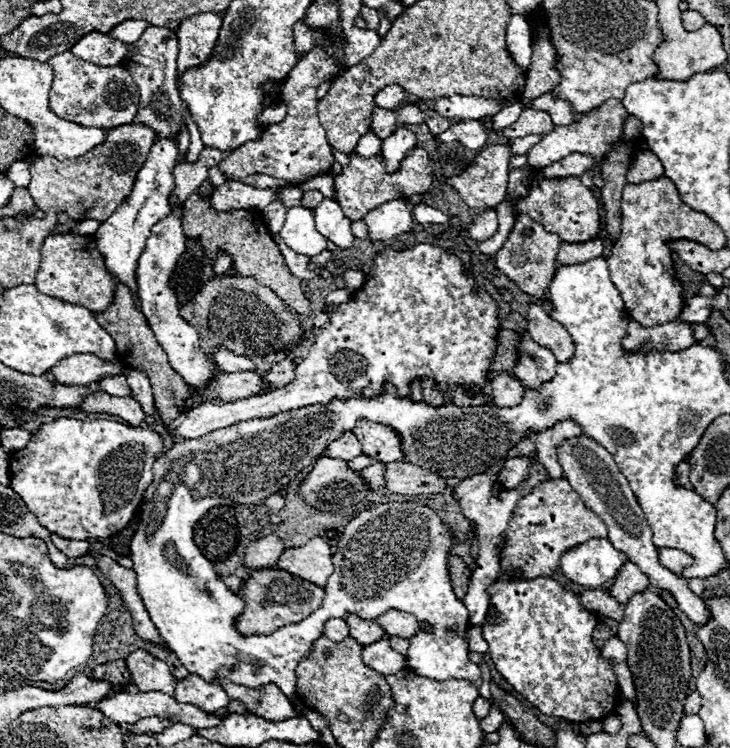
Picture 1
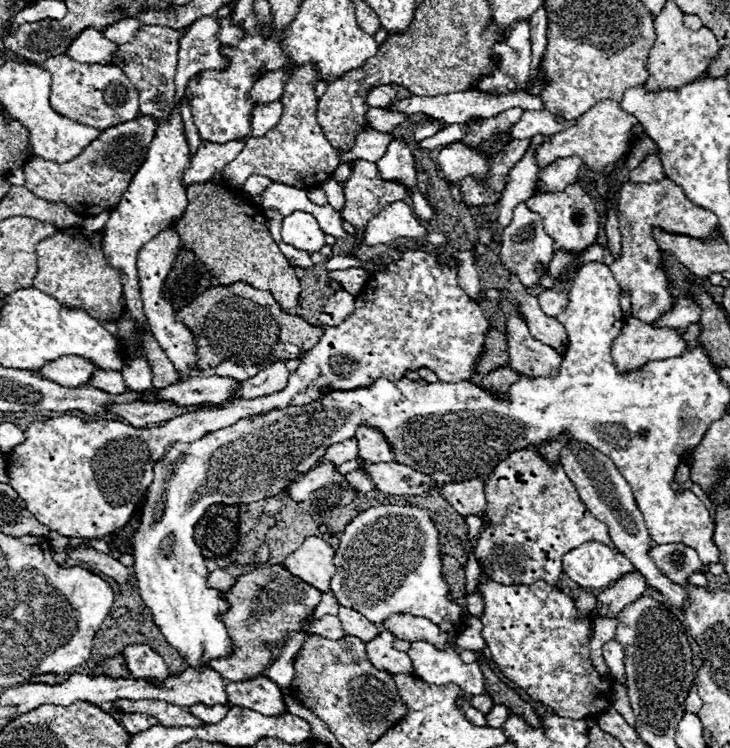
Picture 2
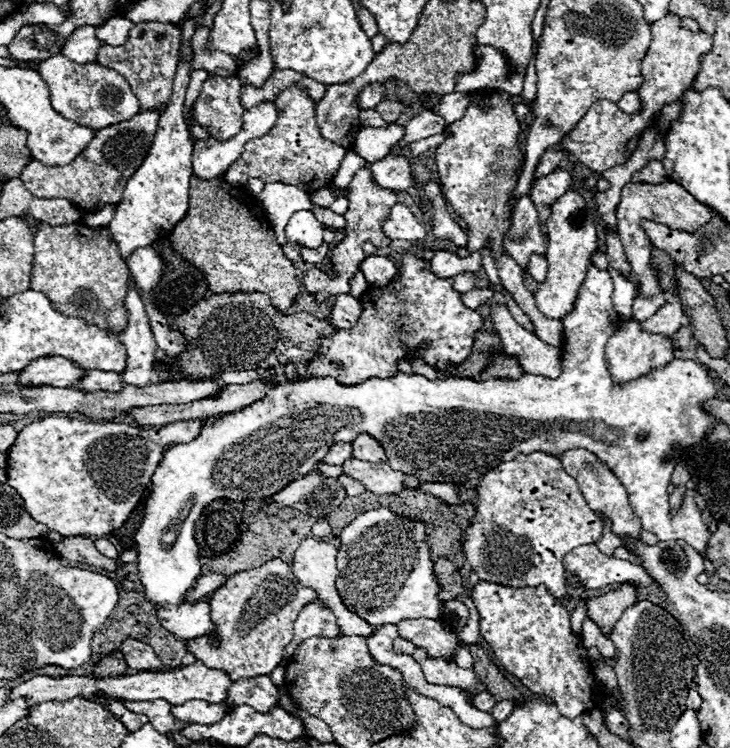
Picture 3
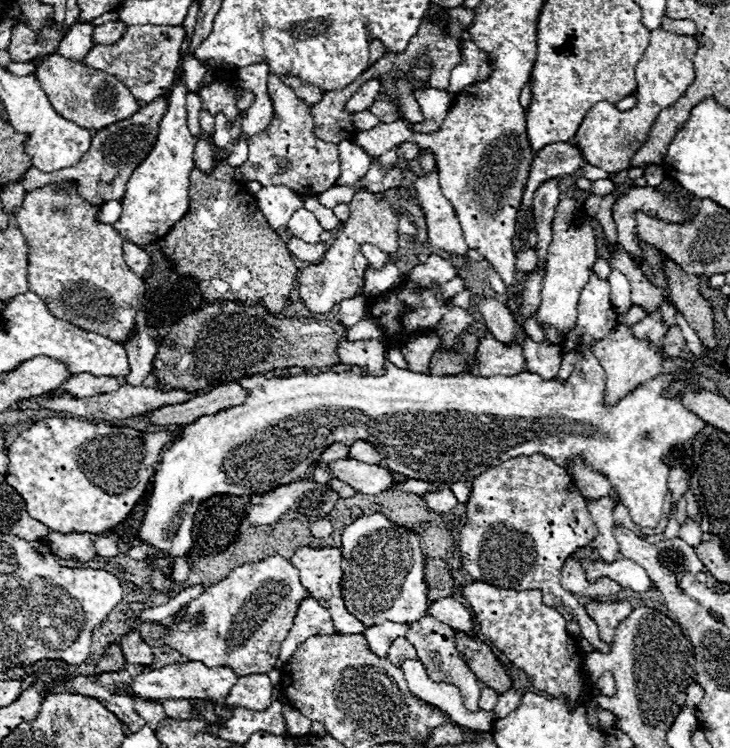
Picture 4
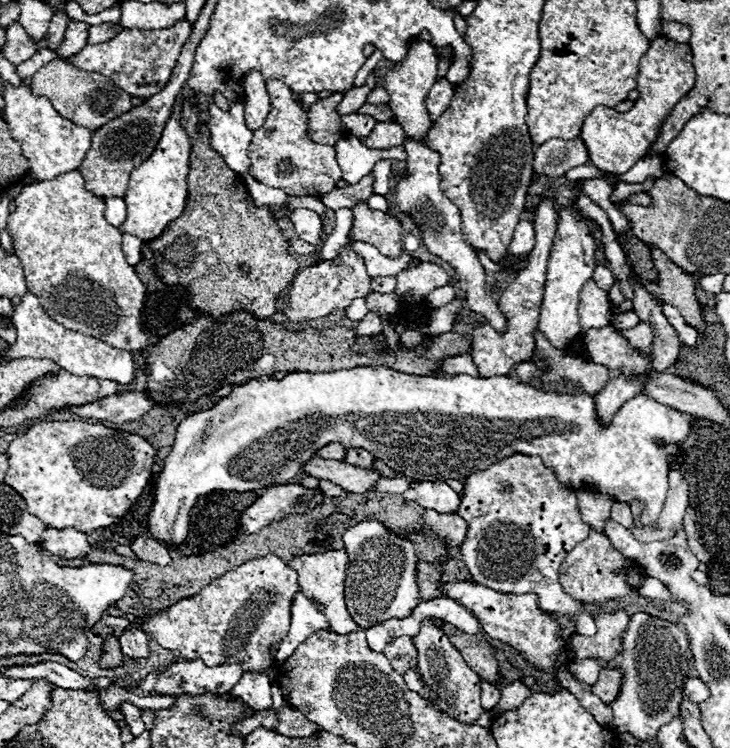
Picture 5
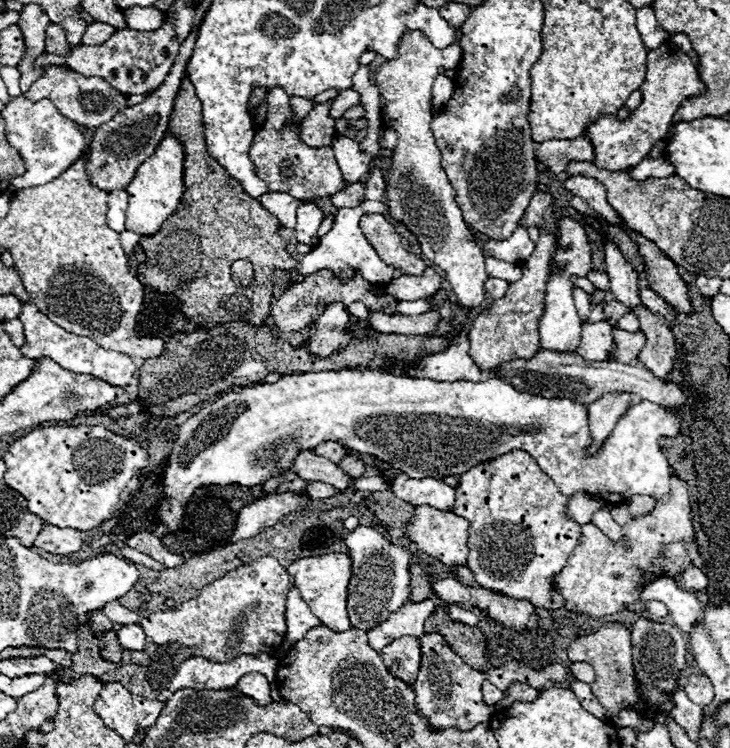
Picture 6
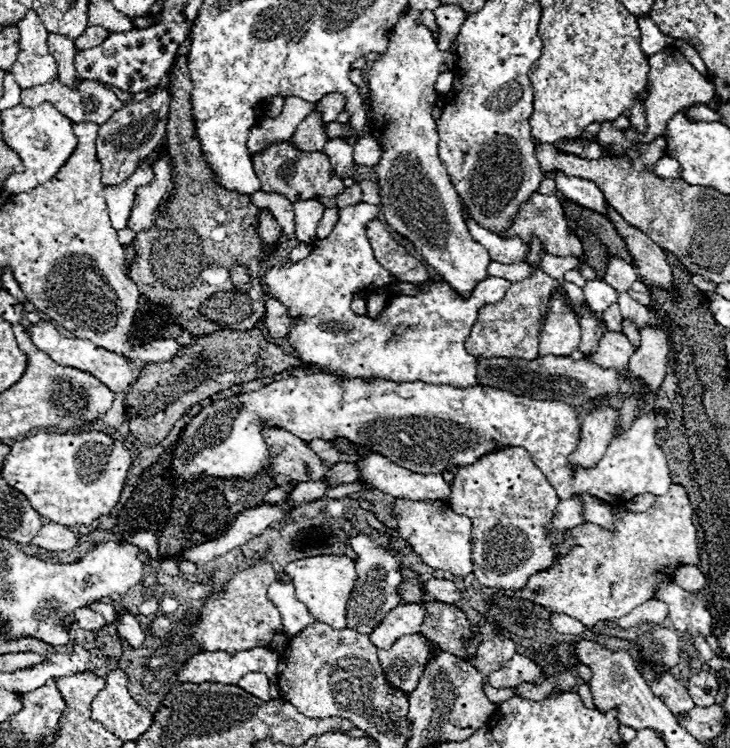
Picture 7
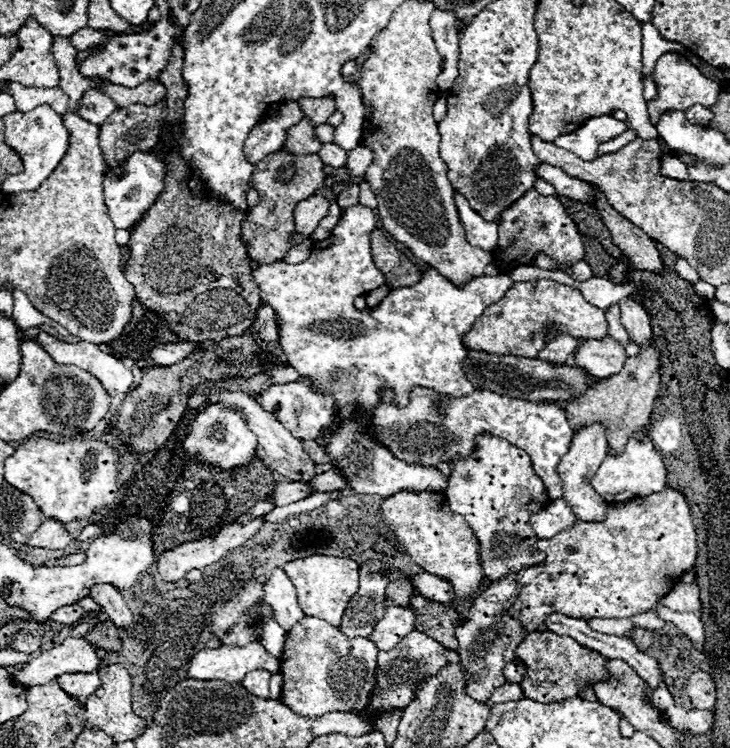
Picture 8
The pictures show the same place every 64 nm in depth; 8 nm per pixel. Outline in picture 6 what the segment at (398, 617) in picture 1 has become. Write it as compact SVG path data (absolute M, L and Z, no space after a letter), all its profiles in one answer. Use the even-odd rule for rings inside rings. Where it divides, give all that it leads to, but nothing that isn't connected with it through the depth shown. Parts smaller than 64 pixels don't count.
M422 634L422 668L414 684L414 700L420 716L428 718L432 730L458 728L462 732L472 730L480 722L488 722L494 714L494 706L484 704L482 700L482 680L484 672L470 668L458 654L454 654L438 634Z

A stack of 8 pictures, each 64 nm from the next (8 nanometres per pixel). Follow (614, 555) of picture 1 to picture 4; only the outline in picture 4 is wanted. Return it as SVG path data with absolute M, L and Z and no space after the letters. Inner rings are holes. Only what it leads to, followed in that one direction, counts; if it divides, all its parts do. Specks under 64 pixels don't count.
M620 558L612 564L604 564L604 562L594 564L594 562L586 560L584 568L586 568L586 574L590 576L590 580L608 576L612 580L618 580L618 584L622 584L624 588L630 588L634 592L646 592L650 586L650 578L646 576L646 570L626 558Z

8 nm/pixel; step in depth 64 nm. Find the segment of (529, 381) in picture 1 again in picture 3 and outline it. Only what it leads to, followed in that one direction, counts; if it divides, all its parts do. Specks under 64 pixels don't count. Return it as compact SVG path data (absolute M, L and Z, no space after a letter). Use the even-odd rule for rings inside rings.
M504 304L490 306L490 320L496 334L502 340L504 350L510 352L512 356L518 356L518 362L522 364L522 370L526 374L538 374L544 378L556 378L560 374L562 362L560 348L542 342L532 332L522 328L510 316Z

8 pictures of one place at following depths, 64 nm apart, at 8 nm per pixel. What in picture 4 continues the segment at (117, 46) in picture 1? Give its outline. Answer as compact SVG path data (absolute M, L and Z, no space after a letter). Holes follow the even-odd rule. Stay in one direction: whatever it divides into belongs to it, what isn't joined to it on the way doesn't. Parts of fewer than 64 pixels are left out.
M74 24L68 34L62 38L62 42L58 44L58 54L68 58L68 60L74 60L74 62L80 62L88 50L92 48L92 26L90 24Z

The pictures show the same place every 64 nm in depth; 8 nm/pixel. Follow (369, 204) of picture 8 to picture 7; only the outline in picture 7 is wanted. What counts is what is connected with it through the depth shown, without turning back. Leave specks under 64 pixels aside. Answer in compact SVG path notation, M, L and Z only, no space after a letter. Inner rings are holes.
M362 180L360 182L360 188L362 188L362 202L368 202L368 204L380 204L380 194L378 194L378 186L376 182L372 180Z

